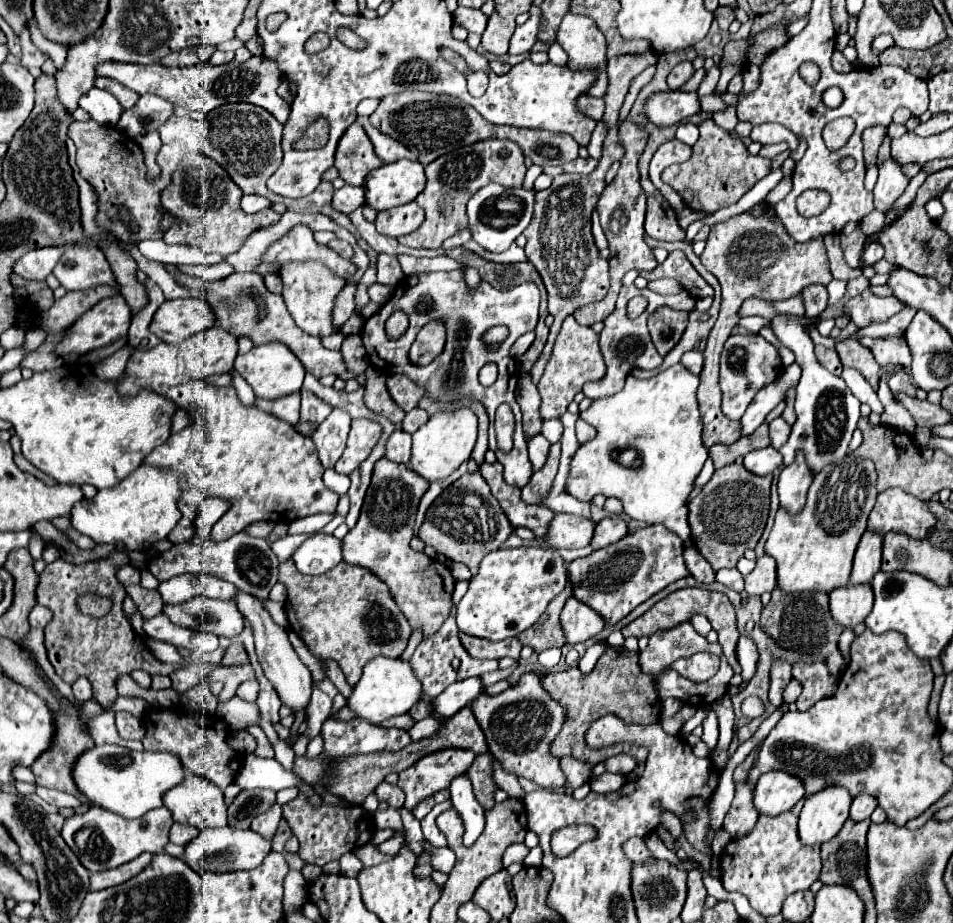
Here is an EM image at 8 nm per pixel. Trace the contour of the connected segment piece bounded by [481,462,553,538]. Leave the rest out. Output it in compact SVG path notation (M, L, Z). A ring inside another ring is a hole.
M485 462L481 466L481 474L485 476L487 484L491 486L491 494L499 500L511 526L529 528L531 532L535 532L541 538L553 518L553 512L547 506L527 506L521 500L521 490L517 490L515 486L509 486L505 482L503 466L499 462L495 462L495 464ZM517 492L519 492L519 496L517 496Z

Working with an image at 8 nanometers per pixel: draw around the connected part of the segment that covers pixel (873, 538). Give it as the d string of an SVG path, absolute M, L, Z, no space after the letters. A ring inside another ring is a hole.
M865 532L853 560L853 570L851 570L851 584L871 584L873 576L879 572L881 566L881 544L883 538L873 532Z

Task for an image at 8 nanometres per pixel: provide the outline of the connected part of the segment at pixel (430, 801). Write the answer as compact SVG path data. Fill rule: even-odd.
M441 790L441 792L425 798L423 802L419 802L419 804L413 808L413 816L415 816L417 820L425 818L425 814L427 814L435 804L439 804L439 802L443 802L443 800L447 800L447 798L449 798L449 790Z

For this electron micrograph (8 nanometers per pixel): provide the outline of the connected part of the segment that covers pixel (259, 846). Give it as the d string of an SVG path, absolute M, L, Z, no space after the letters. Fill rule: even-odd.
M205 828L195 840L191 840L185 848L185 862L193 870L213 870L213 872L225 872L225 870L253 870L257 868L265 854L269 854L271 842L261 838L261 834L251 829L239 828Z

